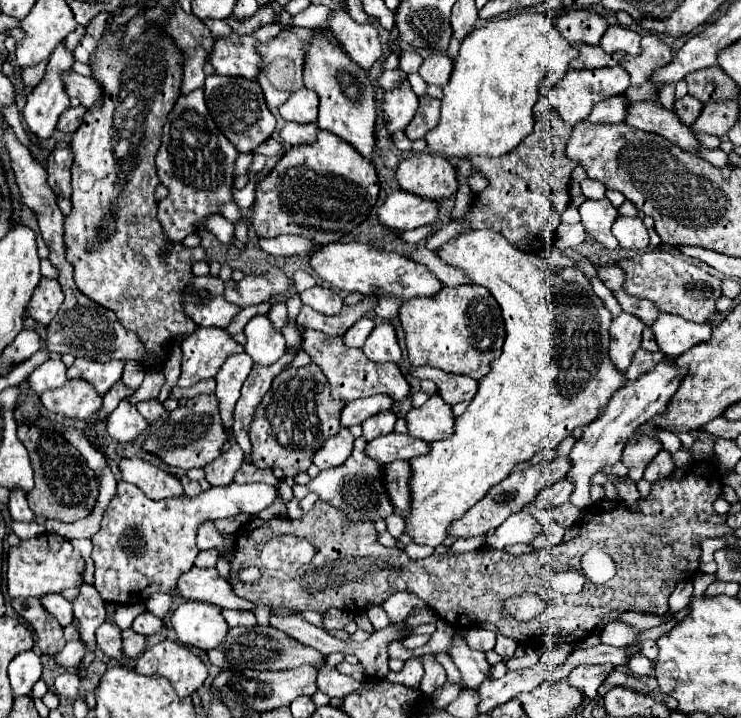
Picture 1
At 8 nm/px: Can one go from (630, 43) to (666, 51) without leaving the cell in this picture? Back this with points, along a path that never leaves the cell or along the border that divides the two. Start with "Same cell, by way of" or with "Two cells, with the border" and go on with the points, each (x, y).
Two cells, with the border (621, 55), (641, 55), (641, 53), (643, 52), (643, 47), (641, 47), (642, 36)

